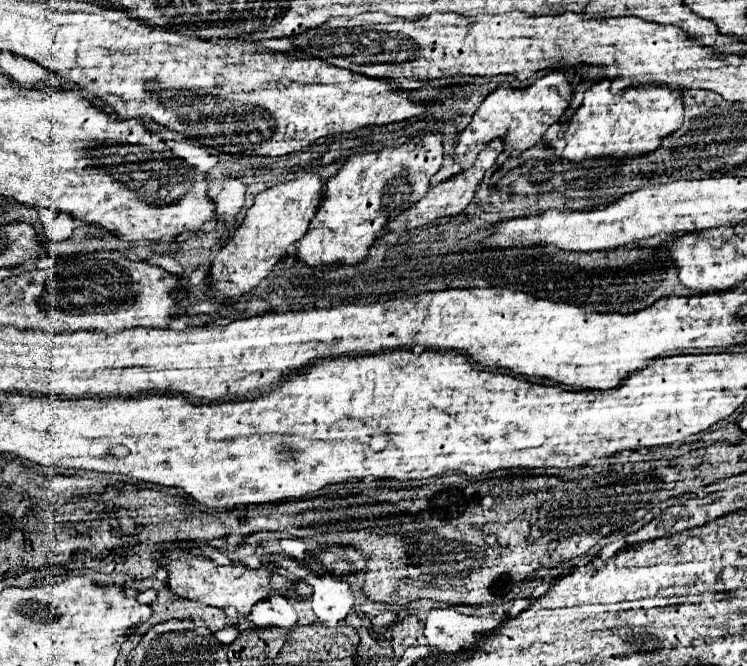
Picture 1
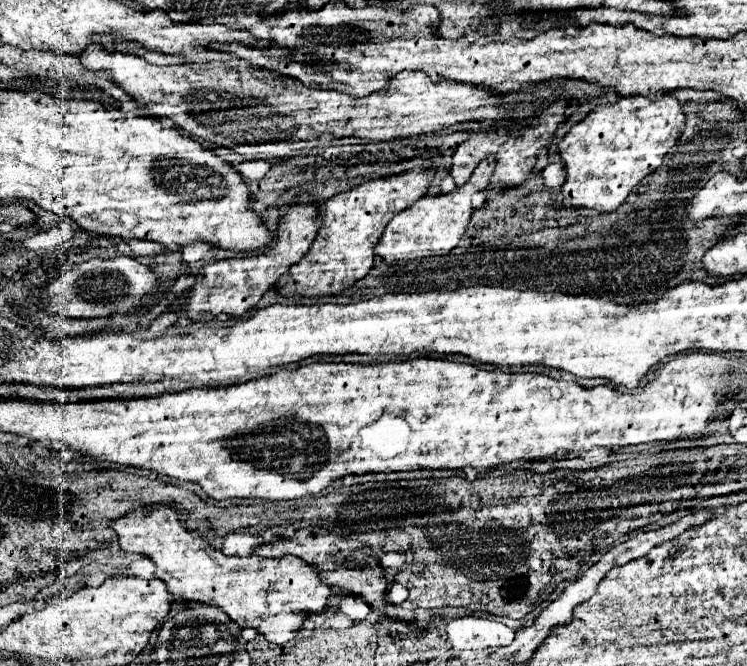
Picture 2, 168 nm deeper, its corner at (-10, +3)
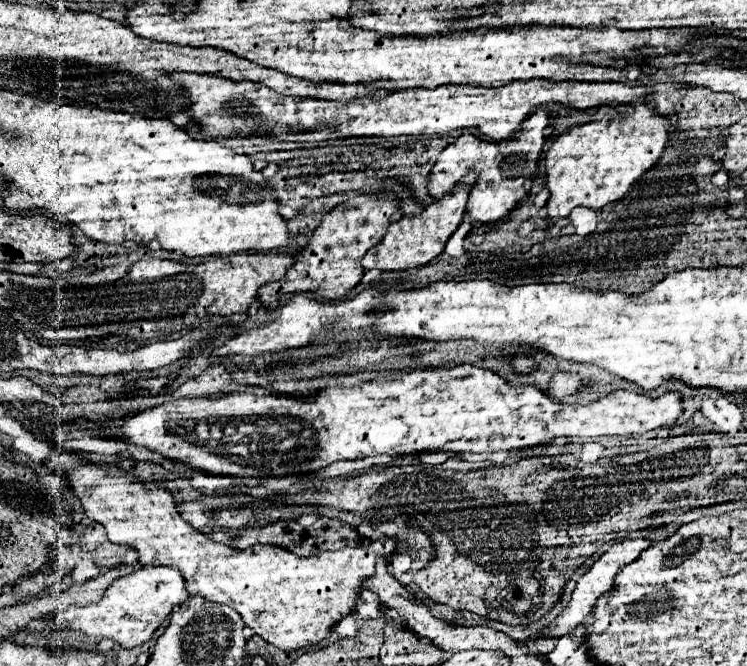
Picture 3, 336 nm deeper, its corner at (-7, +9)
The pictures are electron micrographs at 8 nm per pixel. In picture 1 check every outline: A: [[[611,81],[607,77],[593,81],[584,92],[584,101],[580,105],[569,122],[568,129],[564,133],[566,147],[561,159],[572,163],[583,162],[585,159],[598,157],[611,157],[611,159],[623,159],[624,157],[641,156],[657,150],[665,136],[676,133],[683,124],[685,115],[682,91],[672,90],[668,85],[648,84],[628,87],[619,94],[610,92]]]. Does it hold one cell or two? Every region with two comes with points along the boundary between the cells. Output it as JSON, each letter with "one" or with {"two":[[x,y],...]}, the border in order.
{"A":"one"}

